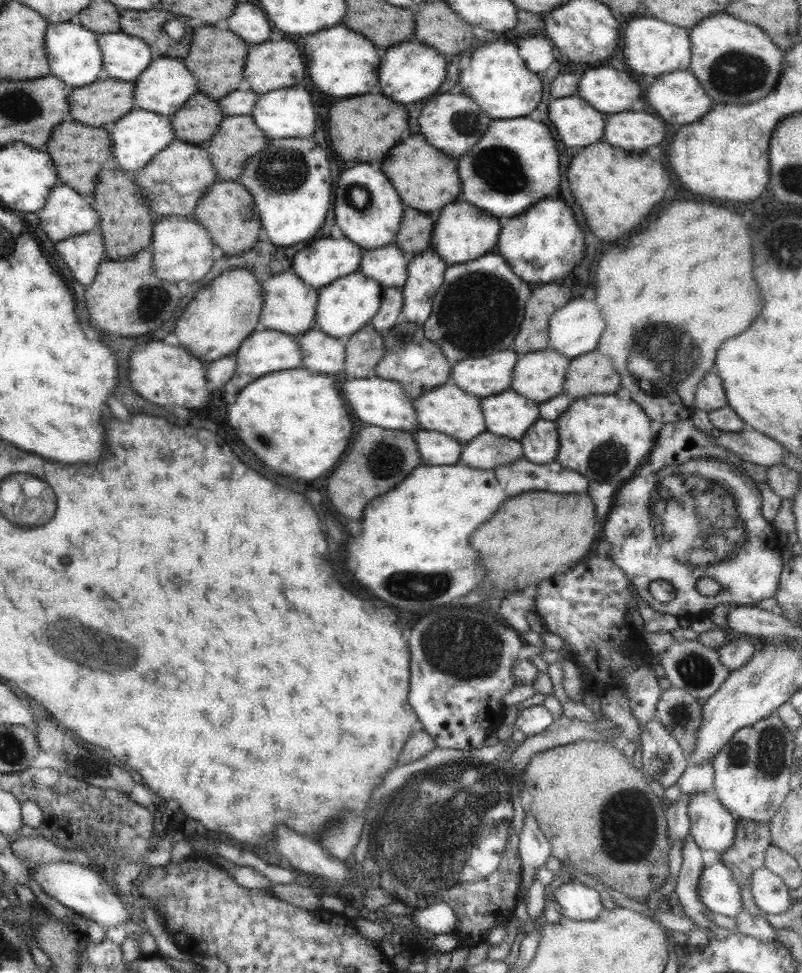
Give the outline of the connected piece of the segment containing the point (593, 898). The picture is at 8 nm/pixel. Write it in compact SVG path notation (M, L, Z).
M573 878L553 891L553 899L560 907L560 915L571 920L595 920L603 907L599 893Z

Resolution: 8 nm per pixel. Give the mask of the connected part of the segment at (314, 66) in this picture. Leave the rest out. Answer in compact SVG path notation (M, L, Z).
M333 26L307 36L303 42L303 59L307 78L311 80L313 88L327 96L357 96L373 90L371 86L377 84L379 58L375 54L375 48L369 40L365 40L361 34L351 32L349 28Z

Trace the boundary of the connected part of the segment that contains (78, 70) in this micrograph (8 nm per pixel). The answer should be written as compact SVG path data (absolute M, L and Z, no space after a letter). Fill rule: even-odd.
M70 20L61 23L47 23L44 34L44 51L46 54L49 75L56 76L68 88L82 87L97 80L97 72L101 70L101 53L96 43L96 34L80 26L79 22Z

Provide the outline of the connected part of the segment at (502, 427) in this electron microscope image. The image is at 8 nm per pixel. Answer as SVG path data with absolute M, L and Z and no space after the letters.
M507 388L480 399L485 431L518 441L538 419L538 403Z

